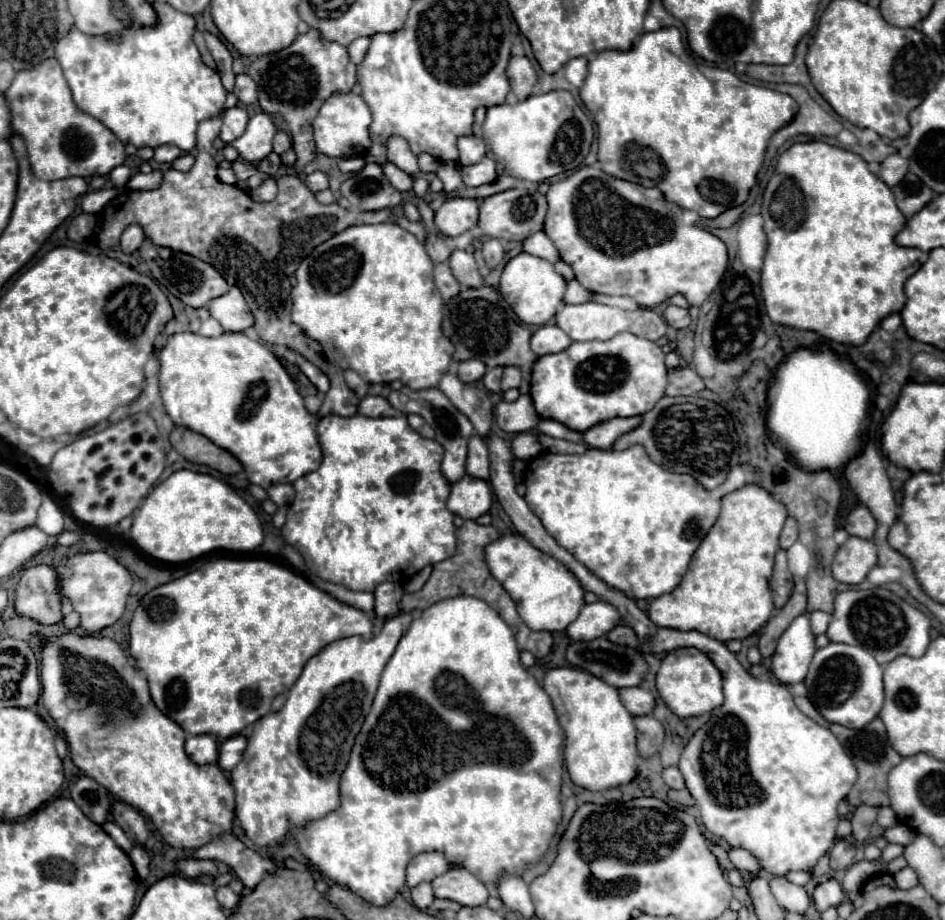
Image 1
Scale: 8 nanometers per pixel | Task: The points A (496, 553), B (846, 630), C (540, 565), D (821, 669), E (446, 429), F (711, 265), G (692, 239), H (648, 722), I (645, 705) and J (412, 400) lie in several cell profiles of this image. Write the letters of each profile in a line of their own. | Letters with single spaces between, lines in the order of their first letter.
A C
B
D
E J
F G
H
I

